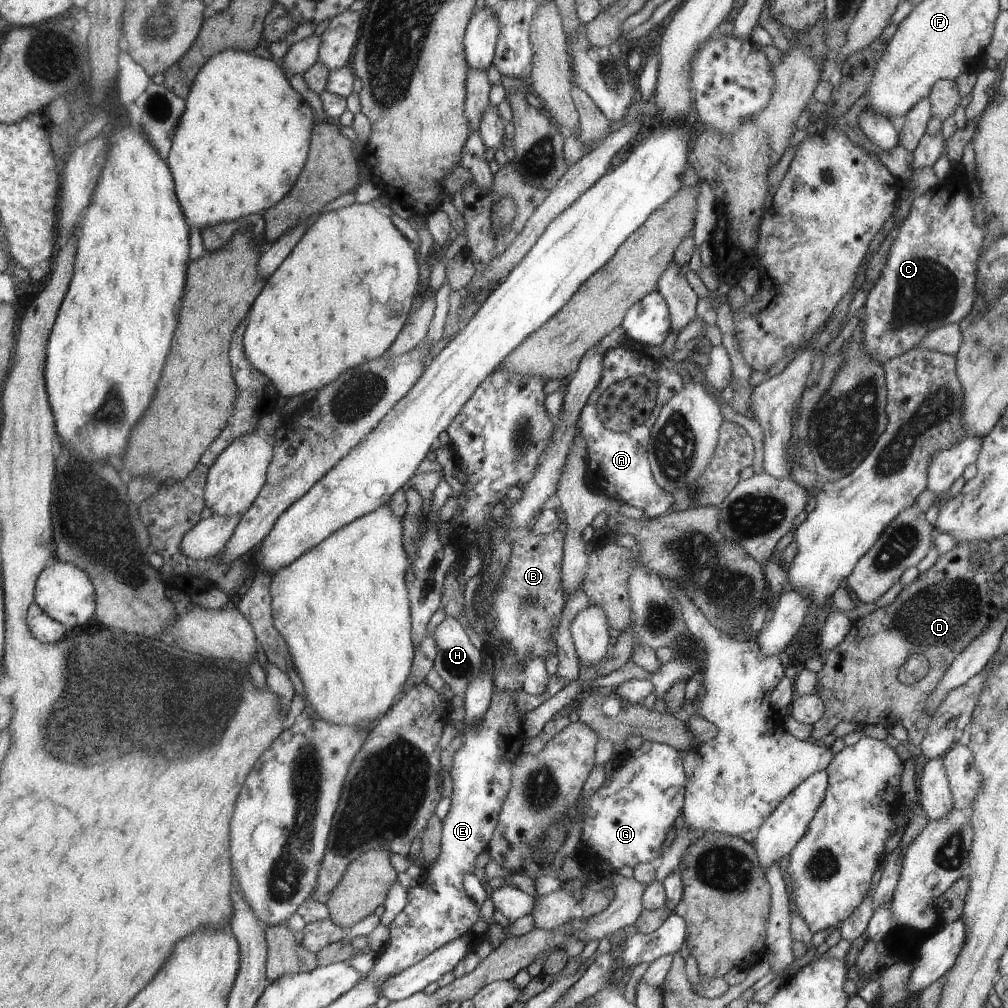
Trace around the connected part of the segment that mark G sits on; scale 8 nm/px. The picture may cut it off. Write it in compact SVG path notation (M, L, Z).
M644 740L637 749L625 752L610 776L581 804L584 817L579 841L587 842L587 850L593 846L593 854L607 860L615 871L653 862L684 806L683 784L687 783L684 764L681 751L665 743Z

